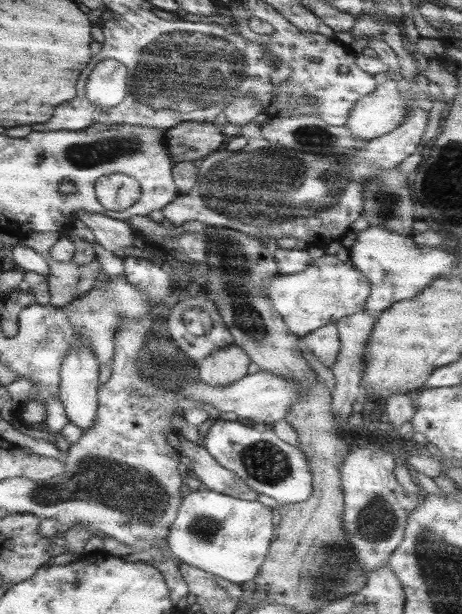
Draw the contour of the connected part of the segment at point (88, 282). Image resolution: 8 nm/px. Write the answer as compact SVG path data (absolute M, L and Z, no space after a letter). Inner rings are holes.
M46 256L49 274L45 280L48 304L63 307L66 303L88 293L101 280L101 266L96 259L84 265L71 261L58 262Z

